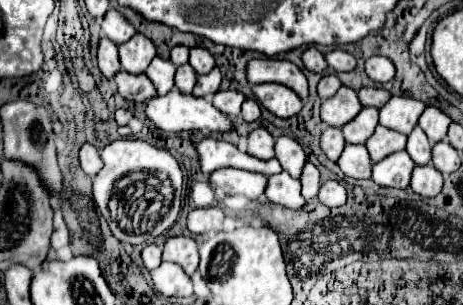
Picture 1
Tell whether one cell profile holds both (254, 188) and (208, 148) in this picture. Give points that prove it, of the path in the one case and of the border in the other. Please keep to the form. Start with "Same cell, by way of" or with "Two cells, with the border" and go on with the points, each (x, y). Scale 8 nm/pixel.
Two cells, with the border (207, 178), (211, 176), (213, 171), (218, 171), (225, 167), (236, 167), (245, 171), (262, 173), (268, 178)

